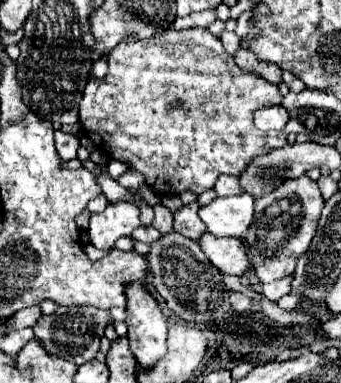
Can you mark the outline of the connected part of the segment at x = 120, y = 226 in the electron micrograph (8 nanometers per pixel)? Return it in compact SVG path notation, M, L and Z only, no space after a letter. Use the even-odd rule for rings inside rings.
M132 202L108 204L102 214L90 216L90 242L96 248L110 250L120 236L130 236L138 226L138 208Z

